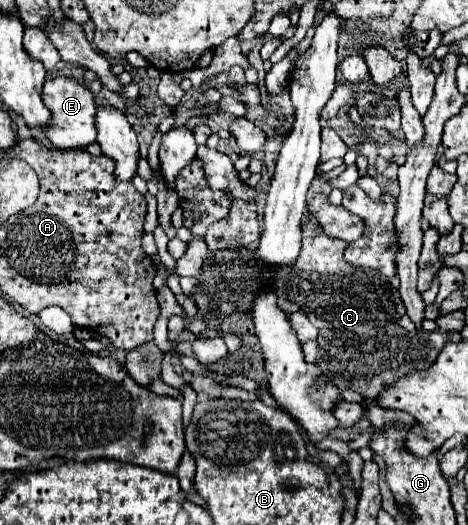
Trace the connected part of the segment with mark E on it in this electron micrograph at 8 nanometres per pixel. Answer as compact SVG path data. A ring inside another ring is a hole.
M55 77L47 79L43 87L43 101L51 111L51 123L43 131L49 141L59 149L85 149L87 145L95 143L97 127L95 127L95 115L97 115L97 103L93 91L73 79L73 77Z

